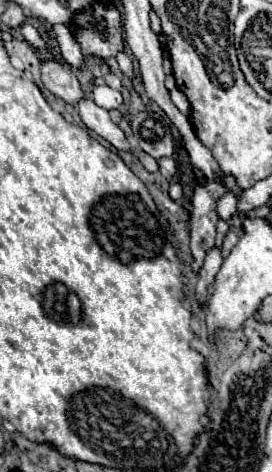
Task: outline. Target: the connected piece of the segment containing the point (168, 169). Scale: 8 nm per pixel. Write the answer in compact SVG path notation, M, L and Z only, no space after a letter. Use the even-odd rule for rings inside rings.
M160 158L158 164L160 164L162 176L164 176L166 180L172 180L172 176L176 174L176 162L174 162L172 158Z

